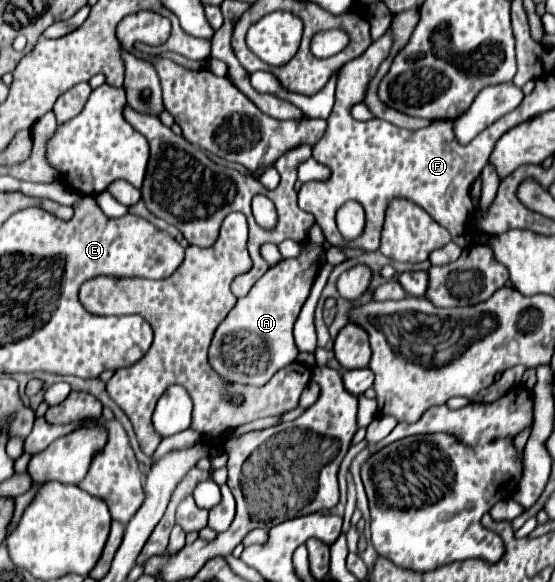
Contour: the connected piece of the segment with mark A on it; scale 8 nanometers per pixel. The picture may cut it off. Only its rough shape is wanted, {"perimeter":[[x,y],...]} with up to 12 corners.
{"perimeter":[[323,252],[271,266],[215,330],[209,364],[263,386],[297,360],[293,324]]}

